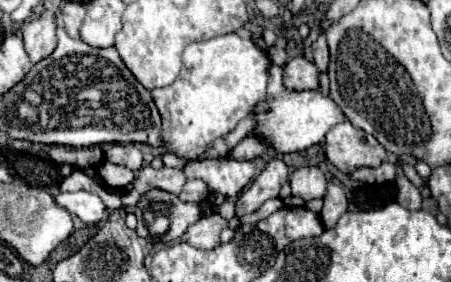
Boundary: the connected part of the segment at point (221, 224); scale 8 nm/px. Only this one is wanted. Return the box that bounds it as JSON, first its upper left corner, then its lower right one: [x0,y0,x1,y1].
[180,214,226,250]

